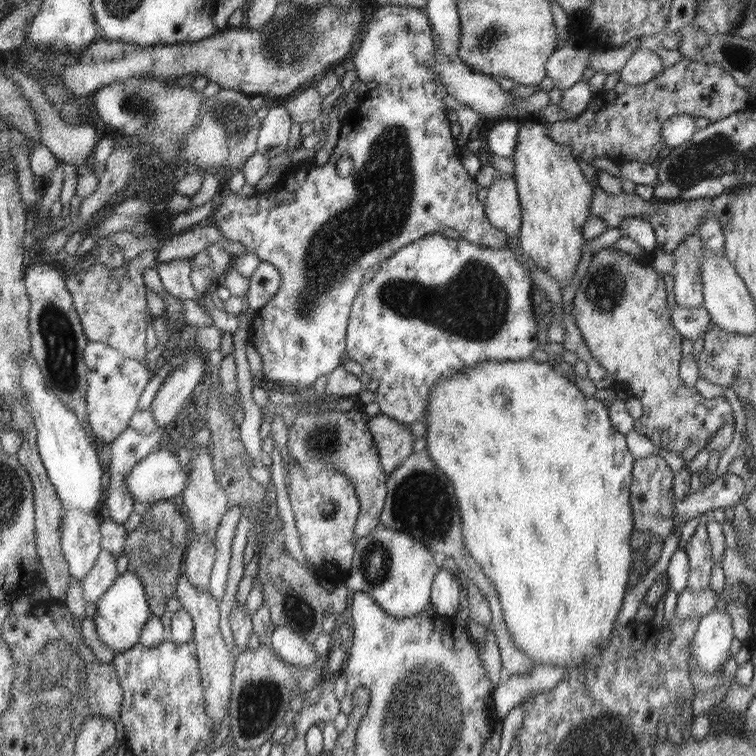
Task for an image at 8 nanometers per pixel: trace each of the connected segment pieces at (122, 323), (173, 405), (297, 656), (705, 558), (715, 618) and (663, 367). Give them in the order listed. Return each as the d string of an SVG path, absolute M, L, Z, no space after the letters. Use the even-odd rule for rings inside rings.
M156 244L152 248L148 248L143 252L140 252L128 266L128 273L119 280L115 280L112 274L112 270L108 269L106 266L100 264L94 264L89 270L79 271L76 274L69 277L67 281L69 285L70 292L74 295L74 306L78 309L78 314L80 315L81 324L84 326L86 332L86 337L90 341L100 341L110 345L112 349L118 349L122 355L130 357L132 359L138 359L142 363L148 365L146 360L147 349L145 348L146 342L146 328L147 328L147 304L146 304L146 292L148 291L146 285L143 282L143 273L148 269L156 269L159 266L156 254L160 250L160 246L164 244Z
M188 351L188 359L169 373L154 396L150 410L162 429L176 422L182 405L190 400L194 388L202 381L207 369L207 354L204 351Z
M288 626L275 628L269 634L269 642L272 643L271 648L274 653L292 666L309 668L320 658L313 644L306 643L300 634L294 633L294 630Z
M699 524L690 542L686 544L688 553L688 566L690 569L687 588L693 591L710 589L710 576L712 576L712 544L706 530L706 525Z
M714 610L702 617L692 641L695 668L704 675L721 670L730 658L733 626L728 613Z
M610 246L594 254L588 272L582 278L573 299L571 313L580 329L582 338L599 364L606 368L614 382L627 387L640 400L643 415L638 417L634 430L646 436L659 448L675 452L685 461L691 461L708 440L726 424L736 424L734 412L726 397L708 398L700 395L694 387L684 384L678 368L682 358L682 335L674 330L668 312L668 294L662 276L649 261L637 261L624 250Z

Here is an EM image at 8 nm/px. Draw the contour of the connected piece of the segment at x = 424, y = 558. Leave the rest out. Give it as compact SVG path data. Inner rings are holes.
M379 524L373 532L358 539L353 569L344 584L352 593L362 591L372 595L390 616L410 618L424 613L424 608L432 602L430 594L439 567L441 558L430 551L426 543L414 539L406 531Z

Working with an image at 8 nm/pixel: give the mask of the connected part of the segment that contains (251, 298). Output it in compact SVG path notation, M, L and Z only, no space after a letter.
M261 262L249 279L250 288L245 296L248 306L262 308L281 289L281 272L272 264Z

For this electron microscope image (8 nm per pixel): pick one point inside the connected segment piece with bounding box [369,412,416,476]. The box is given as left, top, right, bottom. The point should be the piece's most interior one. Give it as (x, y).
(394, 441)

